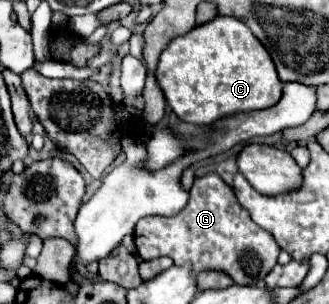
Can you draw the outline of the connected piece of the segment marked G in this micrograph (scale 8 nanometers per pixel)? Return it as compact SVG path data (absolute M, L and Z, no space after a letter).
M207 173L195 177L189 193L189 203L177 215L151 215L137 223L135 245L141 259L169 255L175 265L185 265L189 261L195 275L201 271L221 271L237 285L251 285L257 279L265 279L265 275L275 267L281 249L271 233L251 221L249 213L239 205L233 189L217 173Z

